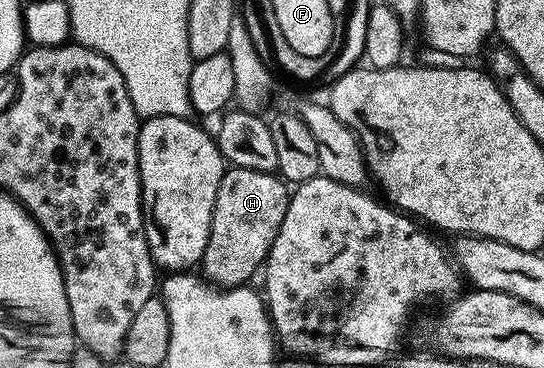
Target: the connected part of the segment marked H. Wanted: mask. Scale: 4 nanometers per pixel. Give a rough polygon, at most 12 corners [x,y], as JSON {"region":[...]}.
{"region":[[226,168],[199,262],[232,287],[262,268],[287,215],[276,172]]}

